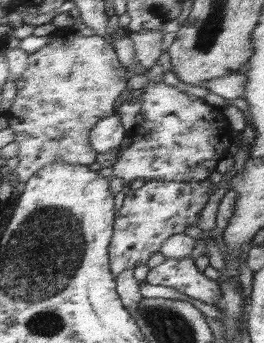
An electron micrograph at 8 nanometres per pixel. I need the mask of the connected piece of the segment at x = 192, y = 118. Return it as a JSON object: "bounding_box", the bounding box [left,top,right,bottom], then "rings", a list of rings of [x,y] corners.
{"bounding_box":[110,81,234,186],"rings":[[[151,81],[143,89],[144,93],[138,96],[142,102],[139,112],[144,116],[143,124],[134,126],[130,133],[131,144],[119,148],[119,158],[112,166],[110,178],[122,178],[125,186],[137,178],[146,182],[208,179],[233,146],[234,133],[229,130],[224,108],[212,106],[178,85],[171,86],[163,81]]]}

